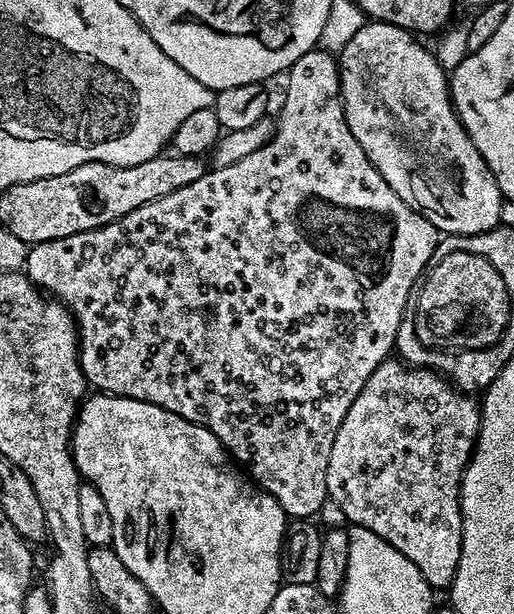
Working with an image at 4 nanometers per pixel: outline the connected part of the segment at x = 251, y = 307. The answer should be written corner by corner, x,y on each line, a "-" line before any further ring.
323,49
310,50
302,57
293,59
292,66
286,72
287,79
288,88
284,91
284,104
281,105
280,115
278,114
276,119
276,131
272,134
270,142
262,149
258,149
258,153
250,153
250,157
242,157
242,161
234,161
234,165
205,170
204,175
198,177
198,181
194,181
166,197
150,201
146,205
134,209
134,213
126,213
126,217
122,217
105,227
99,227
96,231
83,231
82,233
74,233
65,239
31,244
28,249
26,274
35,287
63,303
72,312
72,318
75,319
78,328
80,368
85,380
91,386
93,383
96,386
93,388
97,392
121,395
127,399
153,403
170,413
181,415
192,423
210,429
210,433
214,433
214,437
218,437
218,441
222,441
222,445
228,451
229,456
247,472
252,482
276,498
278,505
282,505
285,515
296,521
308,521
316,517
312,515
318,514
320,506
326,503
328,499
326,465
330,465
330,449
334,449
334,437
338,433
350,405
354,405
354,397
358,397
358,393
362,393
362,385
366,385
370,373
374,373
374,369
378,369
378,365
382,365
385,359
393,354
392,346
396,343
396,334
400,331
400,322
404,319
404,310
407,307
409,310
414,288
421,282
422,276
429,269
429,263
438,242
438,232
436,226
430,221
426,221
426,217
422,217
418,212
412,210
410,205
406,205
406,201
402,201
402,197
398,197
398,193
394,193
394,189
390,189
390,185
384,180
382,173
378,173
378,169
366,157
362,145
358,145
358,141
354,141
354,133
350,133
350,125
346,125
346,117
344,116
344,102
340,96
340,65
337,56
333,52

